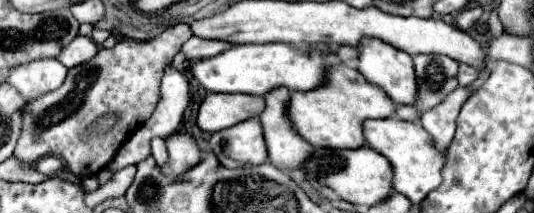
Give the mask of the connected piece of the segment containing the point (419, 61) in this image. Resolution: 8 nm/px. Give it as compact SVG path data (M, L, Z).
M416 56L416 84L418 96L414 108L418 112L426 112L440 104L450 92L458 88L456 72L458 64L452 58L444 56Z

